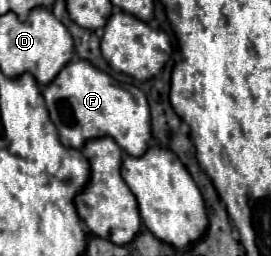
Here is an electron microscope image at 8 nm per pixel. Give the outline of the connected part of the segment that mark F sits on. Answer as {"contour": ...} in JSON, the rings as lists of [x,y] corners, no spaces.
{"contour":[[[76,59],[70,61],[48,85],[42,87],[42,97],[46,99],[46,107],[52,123],[58,129],[60,141],[64,145],[72,145],[80,149],[84,141],[94,137],[112,137],[126,153],[138,157],[148,149],[150,141],[150,111],[148,101],[142,91],[134,95],[134,91],[124,89],[114,83],[112,77],[100,69],[96,69],[90,61]]]}

